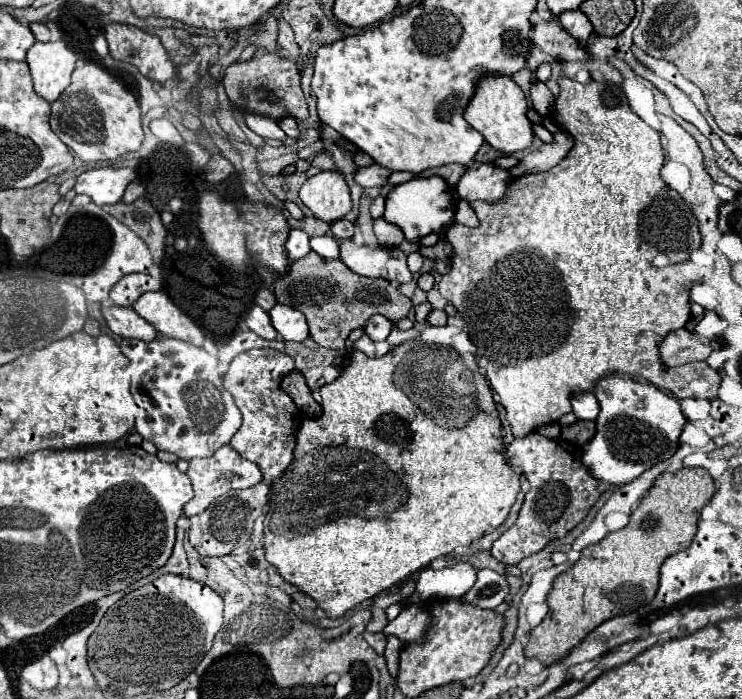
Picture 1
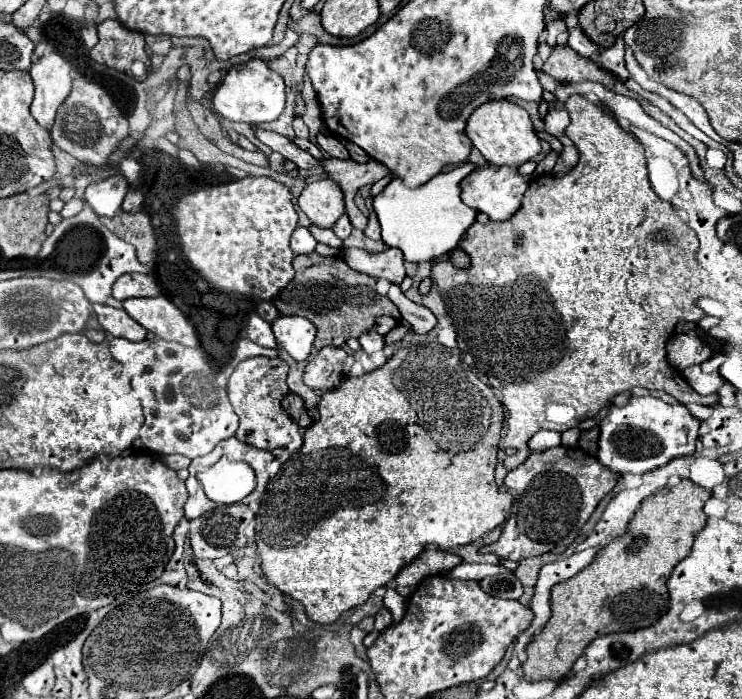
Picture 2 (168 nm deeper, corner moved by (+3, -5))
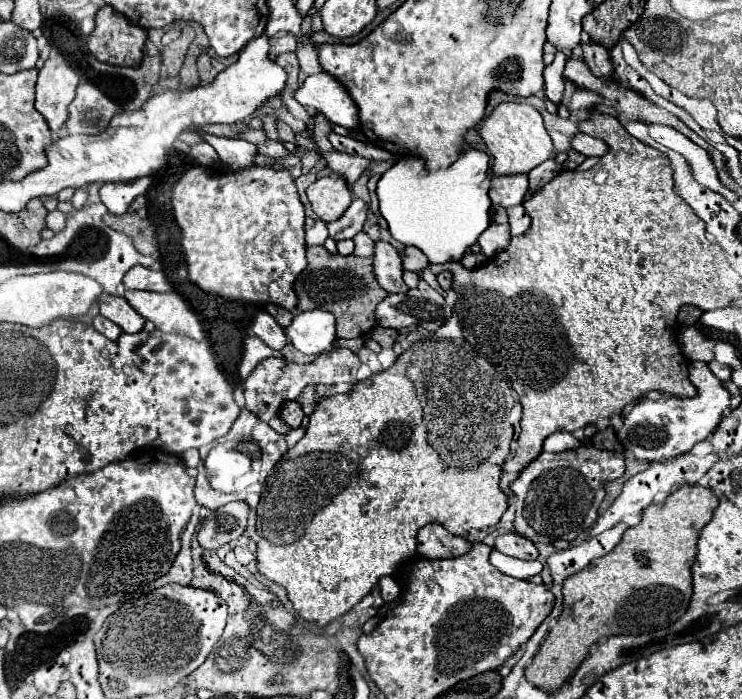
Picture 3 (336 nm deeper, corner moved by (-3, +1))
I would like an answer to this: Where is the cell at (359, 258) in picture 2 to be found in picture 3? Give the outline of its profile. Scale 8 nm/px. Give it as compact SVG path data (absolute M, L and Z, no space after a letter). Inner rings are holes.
M405 247L403 251L403 269L405 271L419 271L429 265L427 257L417 247Z

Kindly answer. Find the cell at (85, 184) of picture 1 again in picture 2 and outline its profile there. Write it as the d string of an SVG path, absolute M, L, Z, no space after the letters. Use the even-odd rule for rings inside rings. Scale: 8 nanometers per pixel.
M111 175L99 183L93 183L85 191L85 201L99 217L115 217L121 211L123 197L129 185L121 175Z

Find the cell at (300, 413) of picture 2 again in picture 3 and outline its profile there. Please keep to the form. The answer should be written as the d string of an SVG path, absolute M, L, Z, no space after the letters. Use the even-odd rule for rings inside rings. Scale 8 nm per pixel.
M287 401L287 403L281 407L281 417L283 417L283 421L285 421L289 427L293 427L293 429L299 427L301 421L303 421L303 417L305 417L301 403L299 403L299 401Z

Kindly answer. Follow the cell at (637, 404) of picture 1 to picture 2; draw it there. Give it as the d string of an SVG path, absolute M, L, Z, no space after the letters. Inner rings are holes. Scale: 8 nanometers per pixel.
M631 397L623 407L611 407L599 429L597 459L621 475L647 473L675 457L693 455L699 439L699 419L695 419L685 405L669 405L659 397Z

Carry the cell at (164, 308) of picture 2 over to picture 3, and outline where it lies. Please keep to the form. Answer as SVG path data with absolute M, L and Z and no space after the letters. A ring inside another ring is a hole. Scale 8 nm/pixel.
M125 291L129 305L147 321L155 323L159 331L179 333L193 339L205 339L203 327L193 313L193 309L175 291L155 293L155 291ZM189 323L195 323L189 327Z

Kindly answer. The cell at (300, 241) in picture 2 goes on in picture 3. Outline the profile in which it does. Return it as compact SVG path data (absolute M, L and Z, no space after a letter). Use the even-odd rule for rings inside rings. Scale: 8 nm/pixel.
M305 219L305 243L307 245L323 245L327 239L327 223L319 219Z

